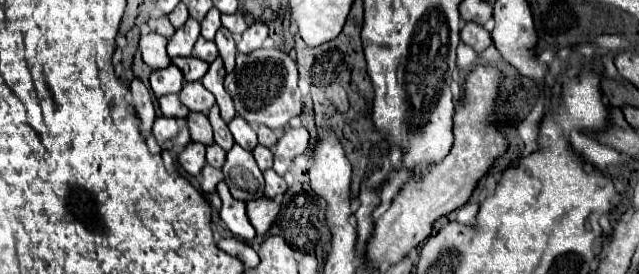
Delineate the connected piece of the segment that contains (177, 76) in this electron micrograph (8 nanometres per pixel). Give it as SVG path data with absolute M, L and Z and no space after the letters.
M170 64L168 68L152 72L150 86L152 86L152 92L156 94L156 98L166 96L166 94L178 94L184 86L184 78L182 78L180 70L174 64Z

